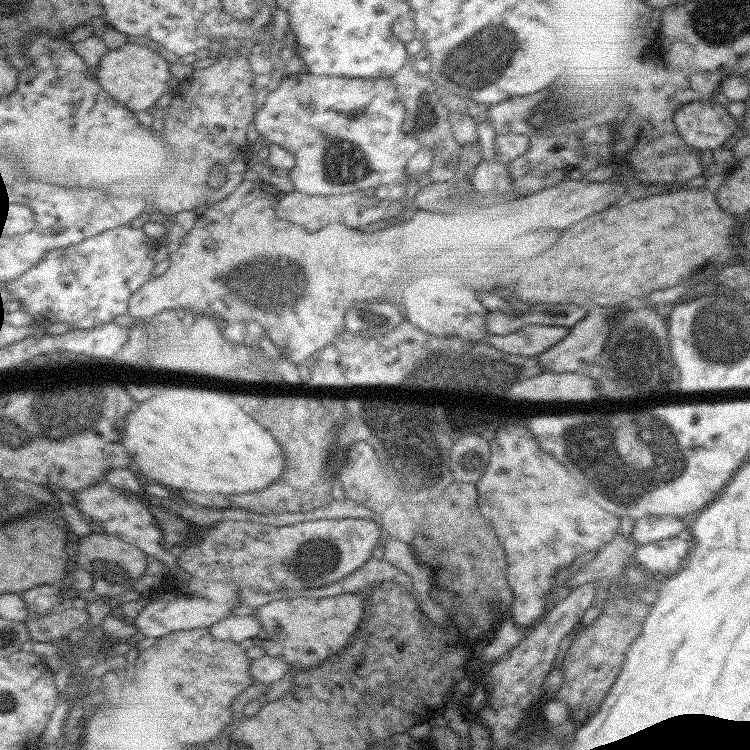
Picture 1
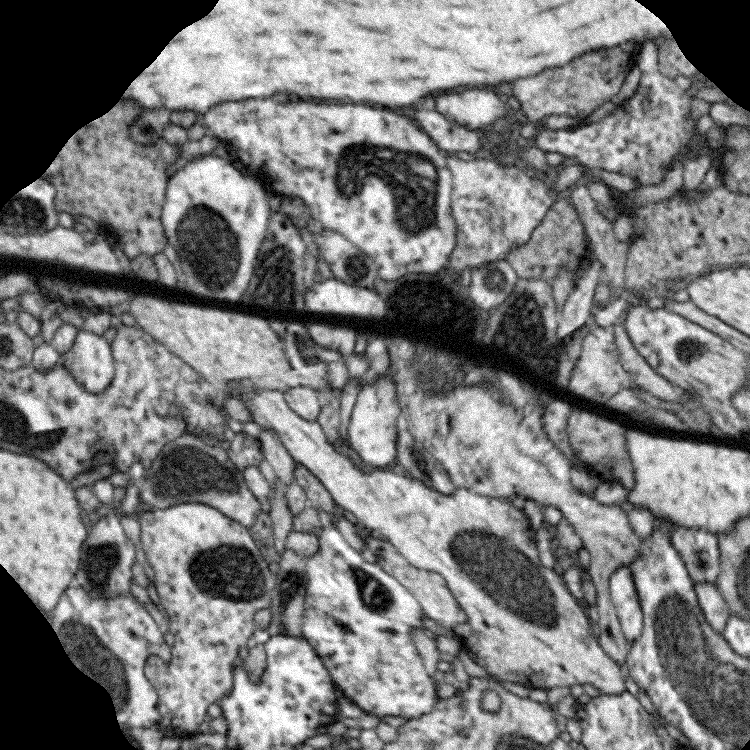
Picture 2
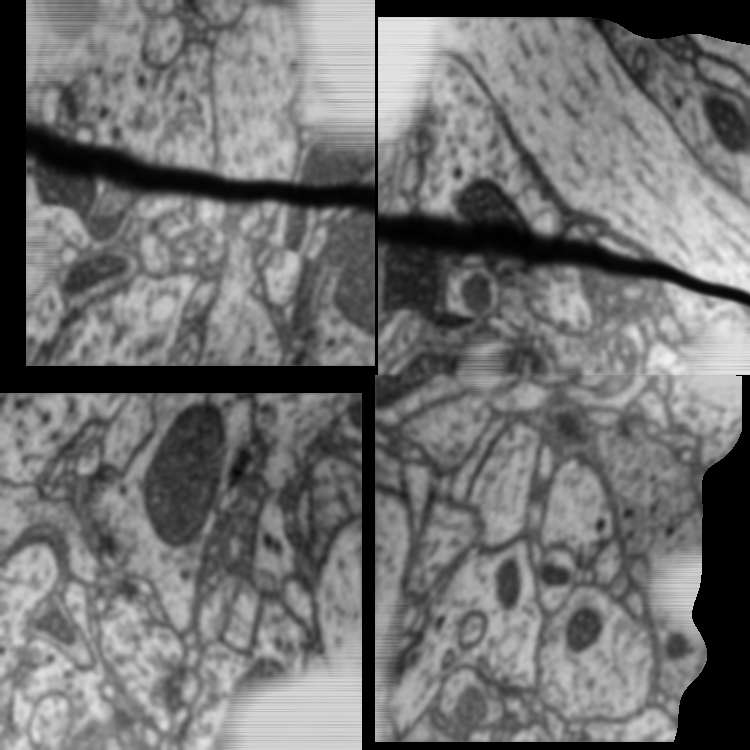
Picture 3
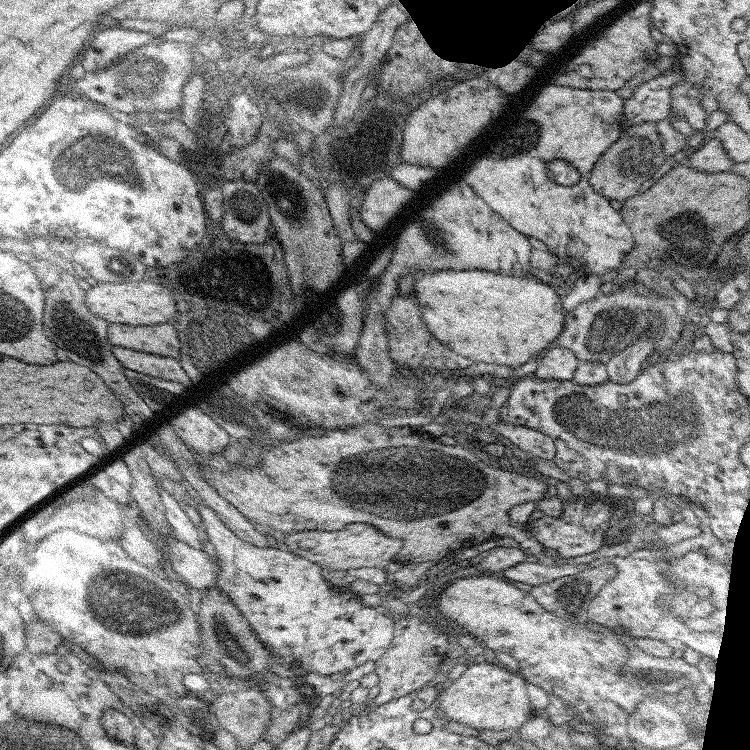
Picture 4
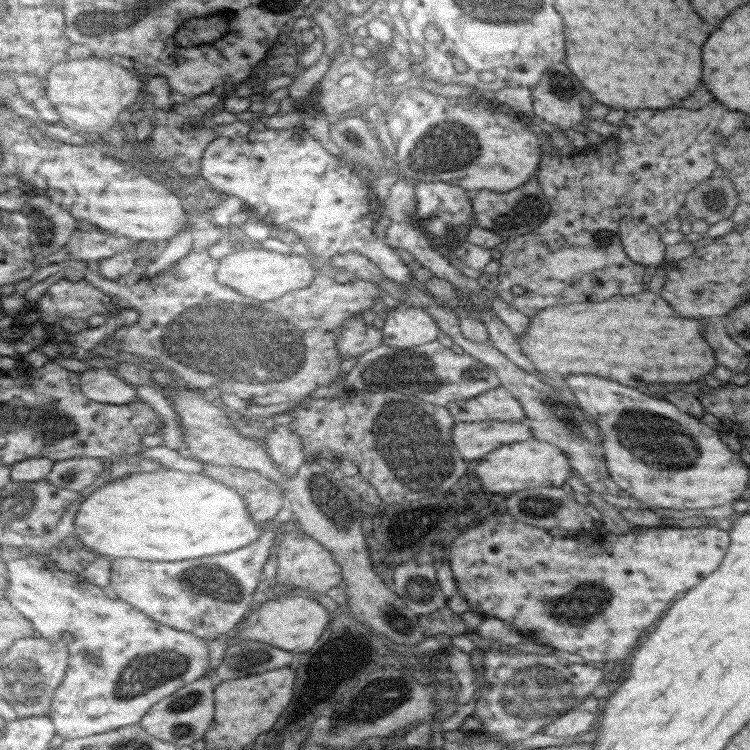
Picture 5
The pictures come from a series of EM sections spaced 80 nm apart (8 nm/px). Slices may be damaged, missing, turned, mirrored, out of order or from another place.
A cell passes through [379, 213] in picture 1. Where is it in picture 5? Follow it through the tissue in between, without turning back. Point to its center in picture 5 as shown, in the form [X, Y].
[262, 275]

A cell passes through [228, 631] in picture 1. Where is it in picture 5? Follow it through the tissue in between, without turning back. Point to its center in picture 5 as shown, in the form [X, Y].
[184, 717]

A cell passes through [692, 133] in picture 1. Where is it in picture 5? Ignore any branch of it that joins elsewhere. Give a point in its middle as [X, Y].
[641, 244]

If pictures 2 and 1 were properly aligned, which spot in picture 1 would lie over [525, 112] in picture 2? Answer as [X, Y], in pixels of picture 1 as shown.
[623, 596]

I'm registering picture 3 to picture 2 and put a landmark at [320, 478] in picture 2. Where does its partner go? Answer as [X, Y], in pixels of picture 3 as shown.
[224, 254]

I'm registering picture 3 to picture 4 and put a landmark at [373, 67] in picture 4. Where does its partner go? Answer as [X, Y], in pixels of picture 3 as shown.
[633, 426]

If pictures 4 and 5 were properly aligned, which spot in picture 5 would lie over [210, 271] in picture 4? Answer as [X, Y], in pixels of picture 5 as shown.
[437, 524]

